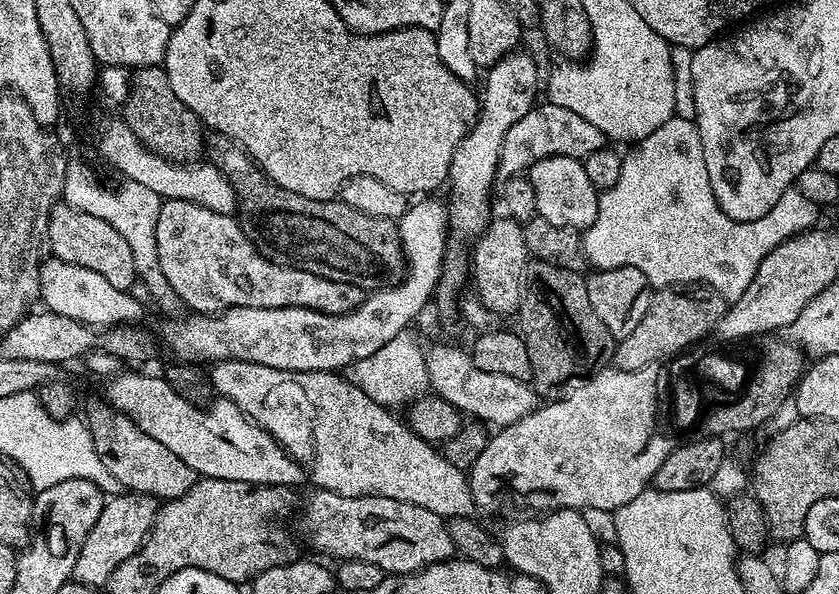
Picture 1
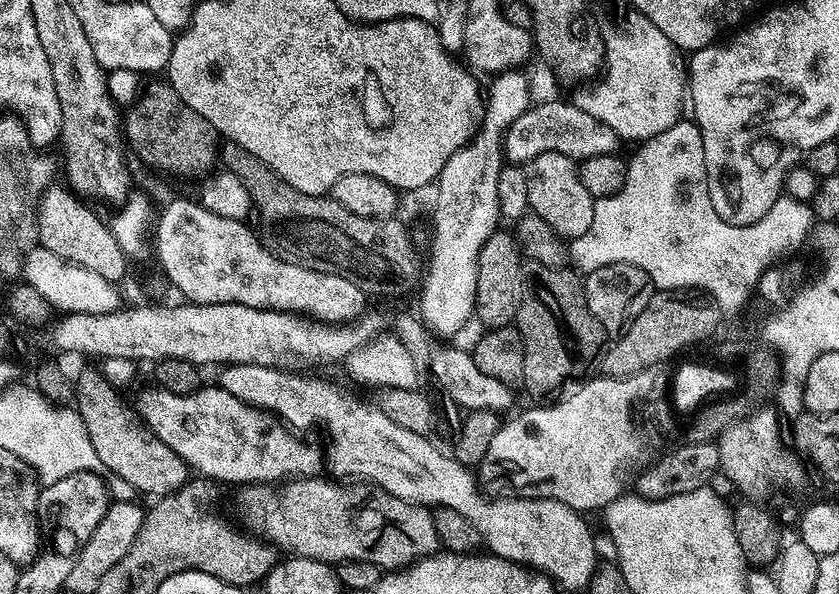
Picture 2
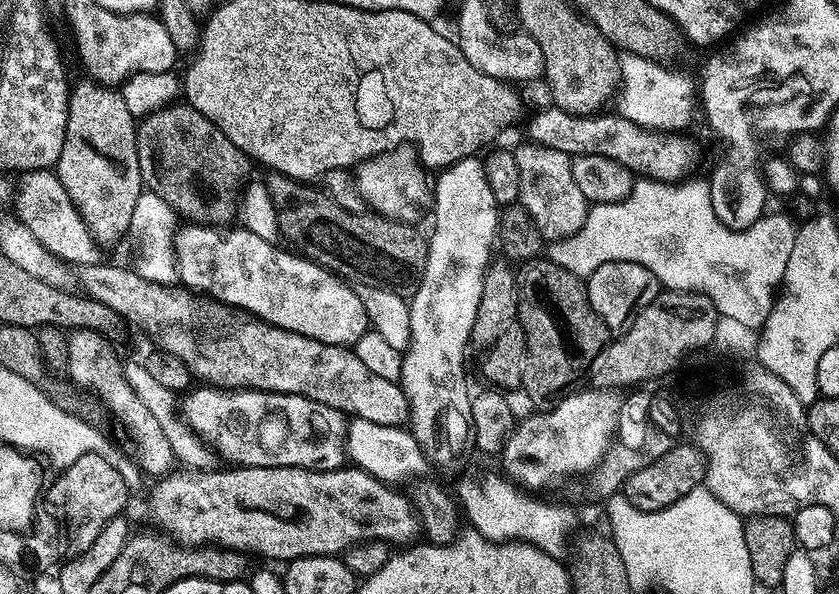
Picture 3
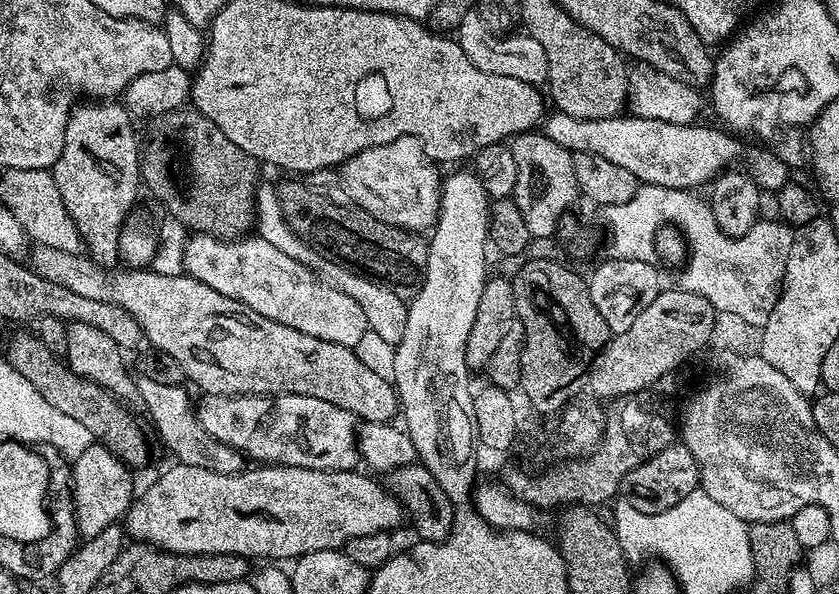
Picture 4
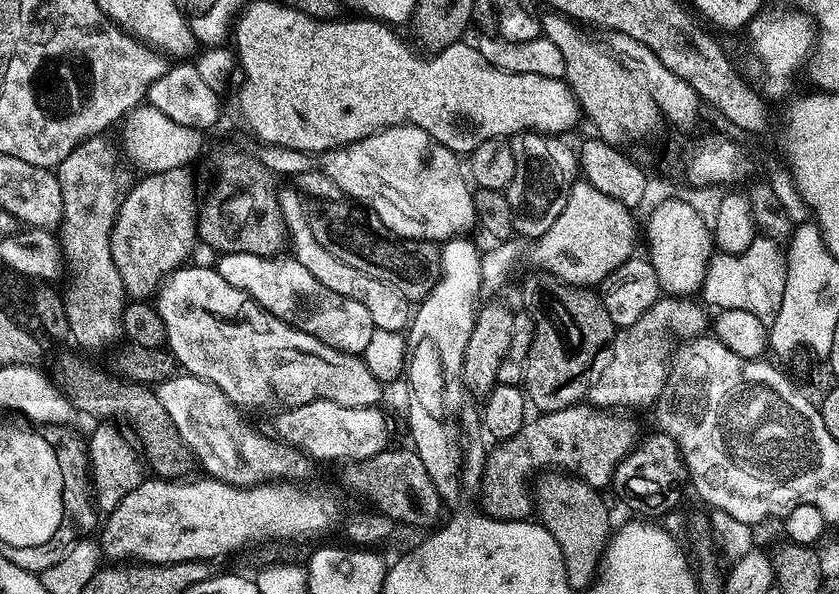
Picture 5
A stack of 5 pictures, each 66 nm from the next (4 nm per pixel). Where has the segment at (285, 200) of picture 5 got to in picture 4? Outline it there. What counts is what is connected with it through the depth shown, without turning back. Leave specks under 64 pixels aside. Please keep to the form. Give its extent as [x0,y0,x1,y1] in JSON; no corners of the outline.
[256,185,408,345]

